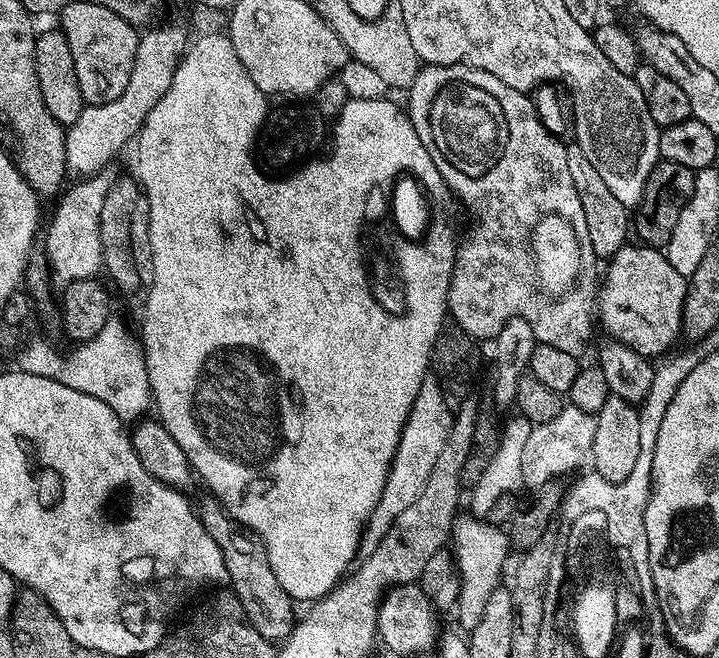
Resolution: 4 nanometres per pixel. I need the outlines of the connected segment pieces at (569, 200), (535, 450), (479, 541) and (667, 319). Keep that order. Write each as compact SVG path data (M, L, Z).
M429 64L427 66L421 67L417 76L414 78L413 82L406 89L406 95L408 95L408 104L406 103L406 111L409 118L414 122L414 130L418 130L418 138L422 138L422 146L427 144L444 144L444 173L442 173L442 178L446 182L448 191L453 193L457 201L460 200L462 203L468 207L468 212L470 215L476 219L476 225L468 232L468 237L461 239L459 241L458 247L456 249L456 255L452 262L452 277L448 283L448 306L446 309L447 315L451 317L455 324L458 325L462 330L466 330L466 334L470 334L472 339L477 342L491 341L497 334L498 330L502 330L502 326L510 318L515 316L521 316L526 318L526 322L530 322L530 326L534 334L536 335L537 341L542 344L549 344L550 346L558 346L558 350L566 350L567 352L574 352L577 354L583 353L584 343L592 336L592 324L594 328L594 296L588 292L568 292L576 284L576 279L580 276L580 263L584 260L584 252L586 256L586 249L588 248L588 231L586 230L586 214L582 214L582 201L578 199L578 190L574 190L574 182L570 179L570 166L566 162L566 154L568 153L565 141L559 140L557 136L552 136L546 130L546 126L542 126L542 122L538 118L536 113L536 102L535 99L529 93L519 92L514 90L514 86L506 86L506 82L502 82L498 78L494 78L494 74L490 74L486 70L481 68L471 68L465 64Z
M571 406L561 407L558 416L550 418L550 422L535 425L523 447L523 483L529 489L534 489L551 480L567 477L567 472L574 471L576 464L582 463L583 460L585 463L592 451L595 425L595 415L583 413Z
M473 514L459 515L453 521L450 537L450 550L455 561L460 590L454 612L458 614L458 625L463 631L470 632L482 618L482 611L486 608L486 601L490 594L501 583L500 576L510 553L510 541L505 529L500 529L488 520Z
M622 247L607 261L604 289L600 296L598 292L598 324L608 331L611 339L620 340L638 354L660 358L682 332L686 277L670 266L663 251L628 251L627 247Z

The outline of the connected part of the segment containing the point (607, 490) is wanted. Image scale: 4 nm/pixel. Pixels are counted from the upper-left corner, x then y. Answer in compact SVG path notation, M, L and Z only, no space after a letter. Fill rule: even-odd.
M688 348L685 352L674 352L655 365L654 380L650 382L650 390L639 405L640 449L638 450L638 462L634 462L634 470L630 470L630 474L617 484L602 478L594 470L588 470L588 473L573 488L571 485L567 489L562 503L562 515L558 520L558 531L554 538L562 538L562 534L574 534L574 530L576 530L578 534L582 534L583 540L600 537L604 542L610 542L610 548L632 550L634 556L647 557L648 543L646 542L644 515L652 493L652 463L654 462L654 442L658 442L658 426L662 426L662 414L666 414L666 406L670 406L670 398L674 398L674 394L678 390L678 386L682 386L686 374L690 374L690 370L694 370L694 366L698 366L698 362L702 358L702 352L696 348ZM590 512L602 514L604 526L582 528L584 518L588 518Z

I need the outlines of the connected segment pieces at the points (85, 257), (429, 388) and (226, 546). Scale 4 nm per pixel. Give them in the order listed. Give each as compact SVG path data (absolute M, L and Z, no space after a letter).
M103 170L83 182L76 182L72 189L69 187L59 197L60 205L48 224L48 233L45 236L43 233L42 236L45 252L43 255L46 257L53 285L63 286L75 280L90 280L101 275L104 255L100 237L100 215L102 206L106 204L106 190L110 190L113 182L113 177L107 174L108 172Z
M425 376L422 390L418 390L418 398L414 398L414 406L410 406L410 414L406 418L406 424L402 426L402 436L386 474L386 486L382 486L382 494L364 524L364 533L360 535L361 557L378 550L378 542L382 542L394 518L398 518L398 514L402 514L402 510L406 510L406 506L410 506L410 502L414 502L418 494L422 494L422 486L426 486L426 478L430 478L430 470L434 470L434 462L446 442L446 434L450 434L454 412L451 407L448 409L444 400L447 400L446 394L440 389L435 376Z
M208 494L205 497L205 500L198 504L198 515L206 534L210 534L214 542L218 542L218 550L222 550L226 558L230 591L242 602L246 618L254 626L254 630L262 634L262 638L273 642L287 640L292 633L292 625L298 619L298 612L292 609L292 597L286 594L286 590L282 590L274 570L270 570L270 558L266 554L264 544L255 532L239 524L215 496Z

